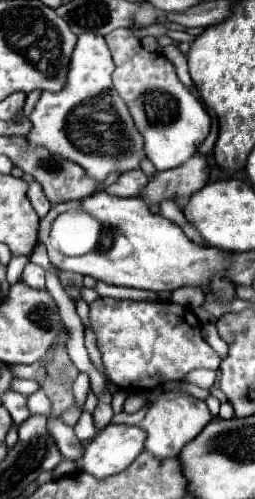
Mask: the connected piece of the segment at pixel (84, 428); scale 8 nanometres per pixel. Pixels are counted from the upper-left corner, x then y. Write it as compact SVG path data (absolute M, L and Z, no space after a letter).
M85 411L81 413L74 427L74 432L81 442L93 439L97 435L97 429L91 413Z

